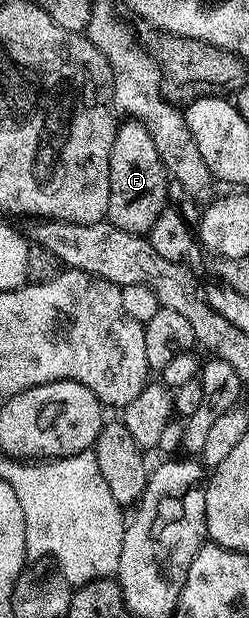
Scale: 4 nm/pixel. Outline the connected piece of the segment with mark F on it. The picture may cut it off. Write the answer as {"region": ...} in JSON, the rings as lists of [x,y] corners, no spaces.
{"region":[[[125,119],[117,126],[115,143],[111,147],[109,160],[109,198],[106,220],[113,226],[131,234],[145,235],[155,219],[167,207],[171,178],[165,171],[159,151],[155,151],[155,139],[141,121]]]}

